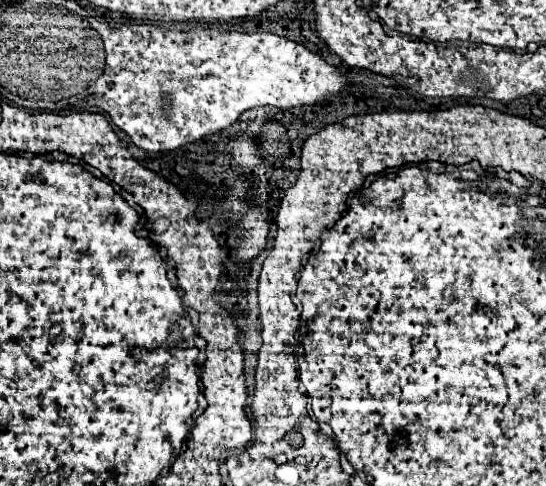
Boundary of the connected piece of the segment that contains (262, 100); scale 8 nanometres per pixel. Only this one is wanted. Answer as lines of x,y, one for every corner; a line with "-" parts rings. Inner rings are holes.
93,18
89,24
101,36
105,48
105,68
101,76
79,92
75,98
81,108
99,108
109,112
113,122
131,136
135,146
147,152
167,152
179,146
197,142
209,134
229,128
243,110
255,106
293,108
303,104
317,104
329,96
341,94
349,80
337,66
331,66
323,56
307,50
303,44
271,34
271,32
237,32
219,28
201,28
189,32
163,30
149,24
111,26

